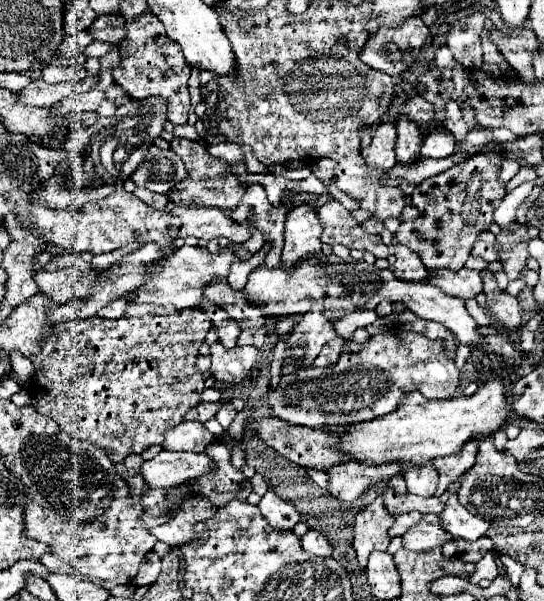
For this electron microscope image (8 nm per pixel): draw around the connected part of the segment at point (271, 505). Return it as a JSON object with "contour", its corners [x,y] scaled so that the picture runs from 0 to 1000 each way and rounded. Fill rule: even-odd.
{"contour":[[[498,814],[480,827],[472,844],[476,844],[480,857],[487,860],[487,867],[498,877],[517,880],[517,884],[535,884],[553,867],[553,857],[546,854],[546,847],[535,837],[509,827]]]}

